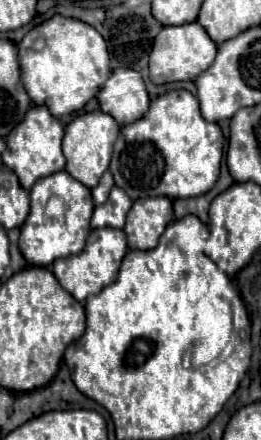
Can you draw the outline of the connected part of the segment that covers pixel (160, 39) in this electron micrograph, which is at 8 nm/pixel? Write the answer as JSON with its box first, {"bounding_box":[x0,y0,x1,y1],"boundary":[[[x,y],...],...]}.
{"bounding_box":[149,22,217,84],"boundary":[[[199,22],[181,24],[181,26],[163,26],[153,40],[153,50],[149,54],[149,78],[153,84],[181,82],[197,78],[209,64],[215,60],[217,44],[209,38],[205,28]]]}

